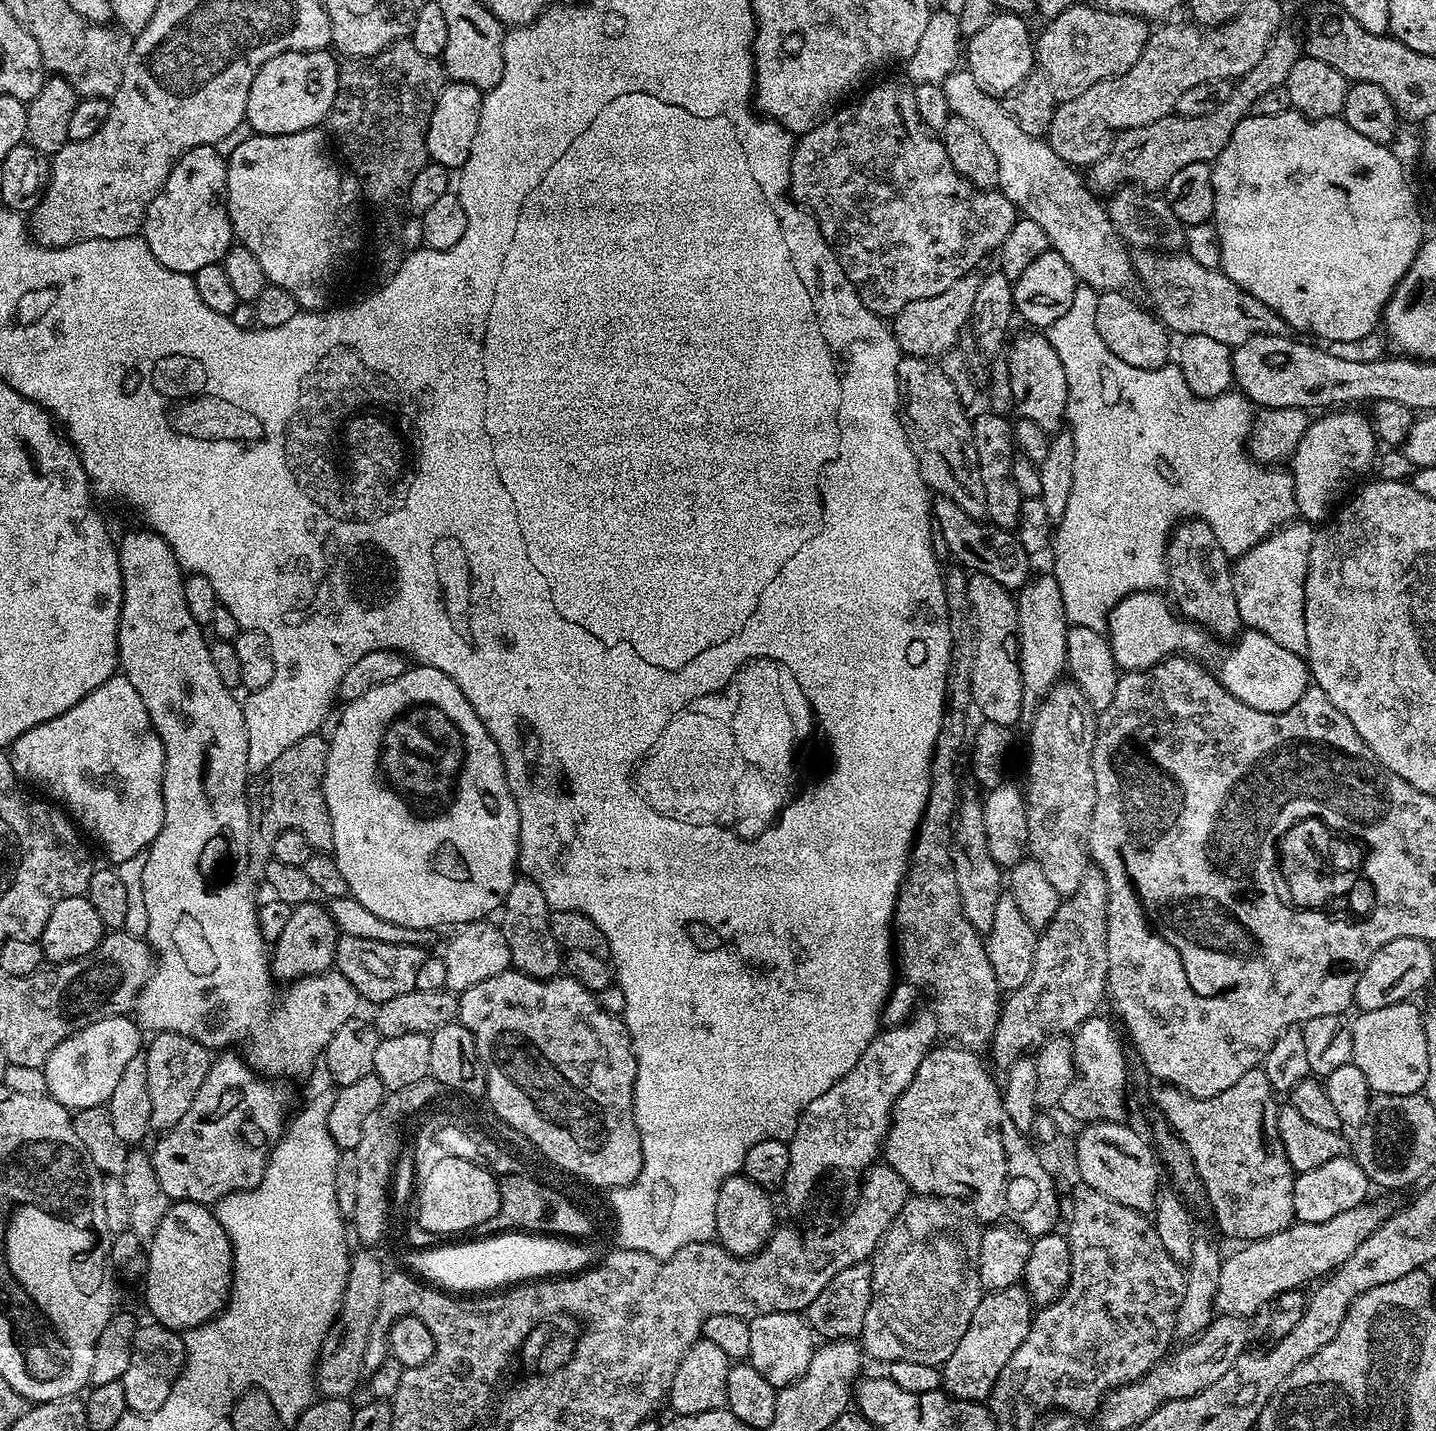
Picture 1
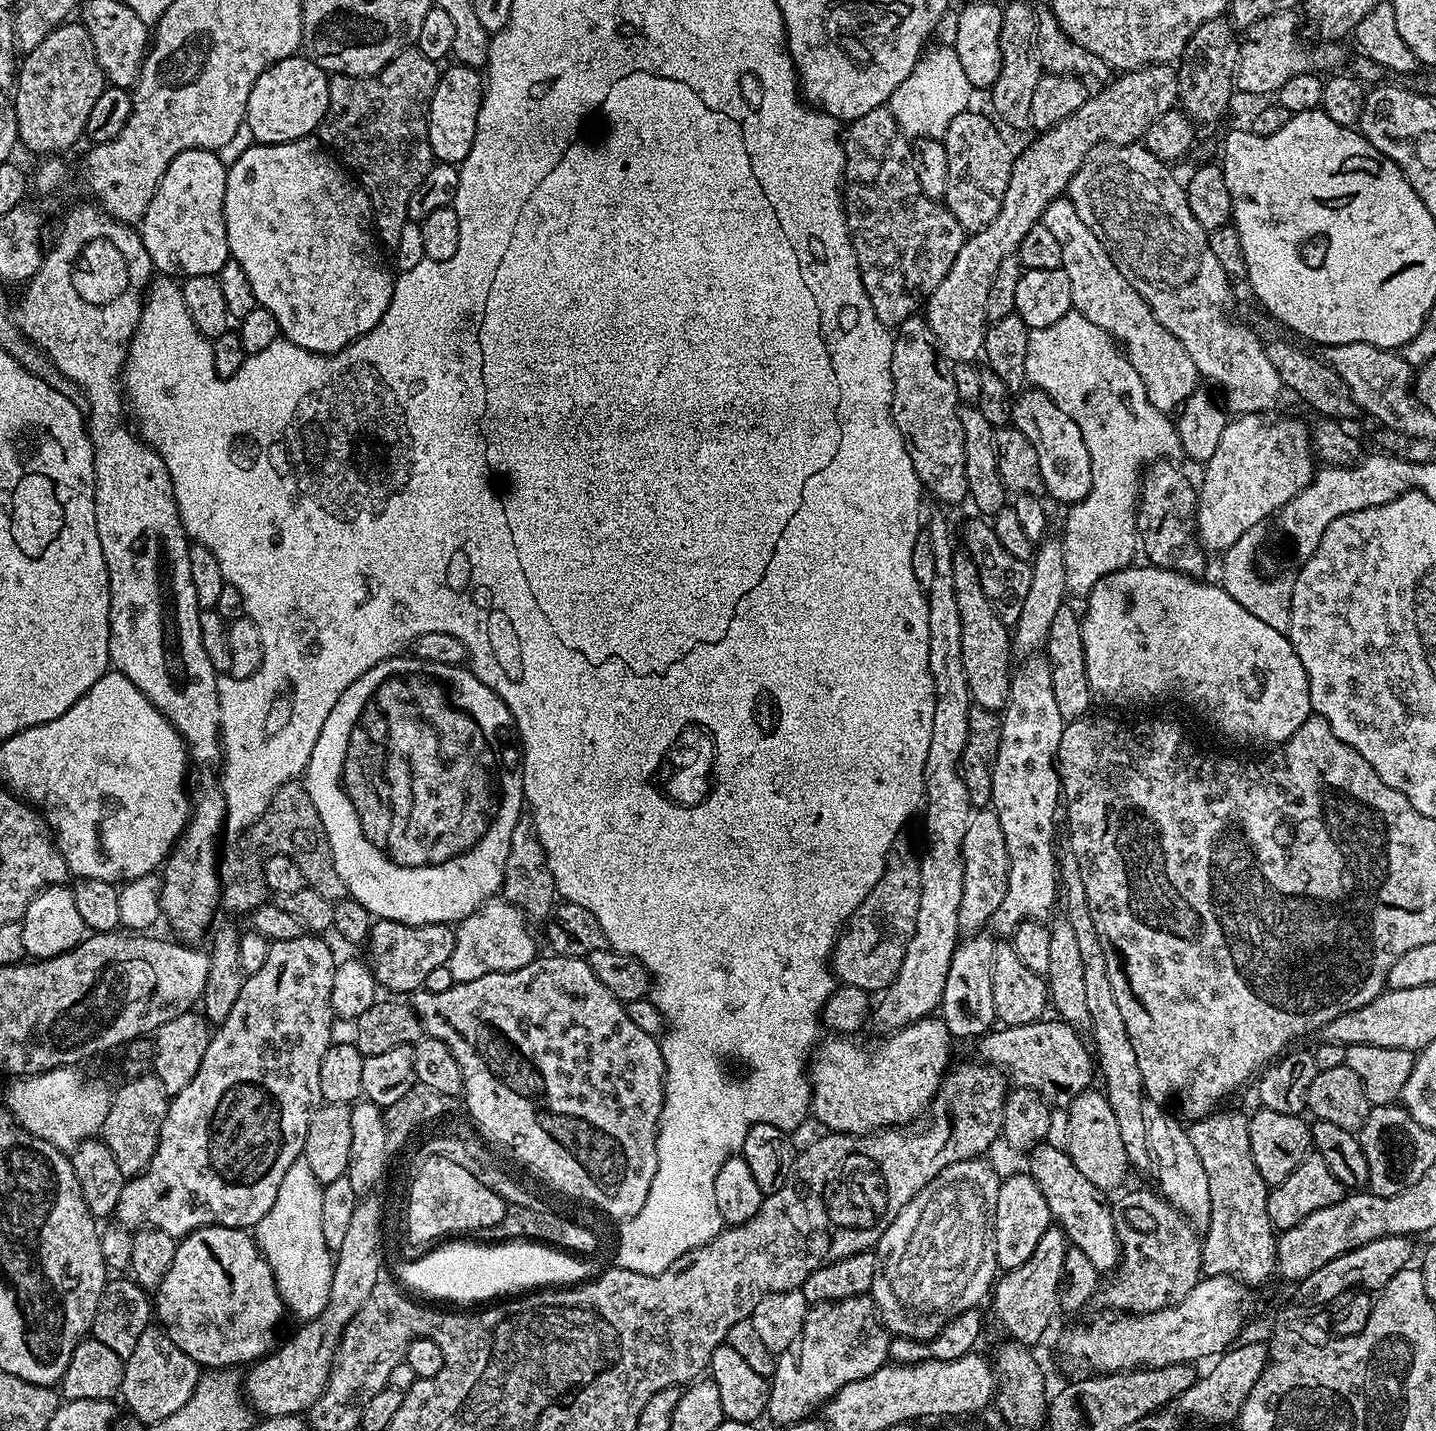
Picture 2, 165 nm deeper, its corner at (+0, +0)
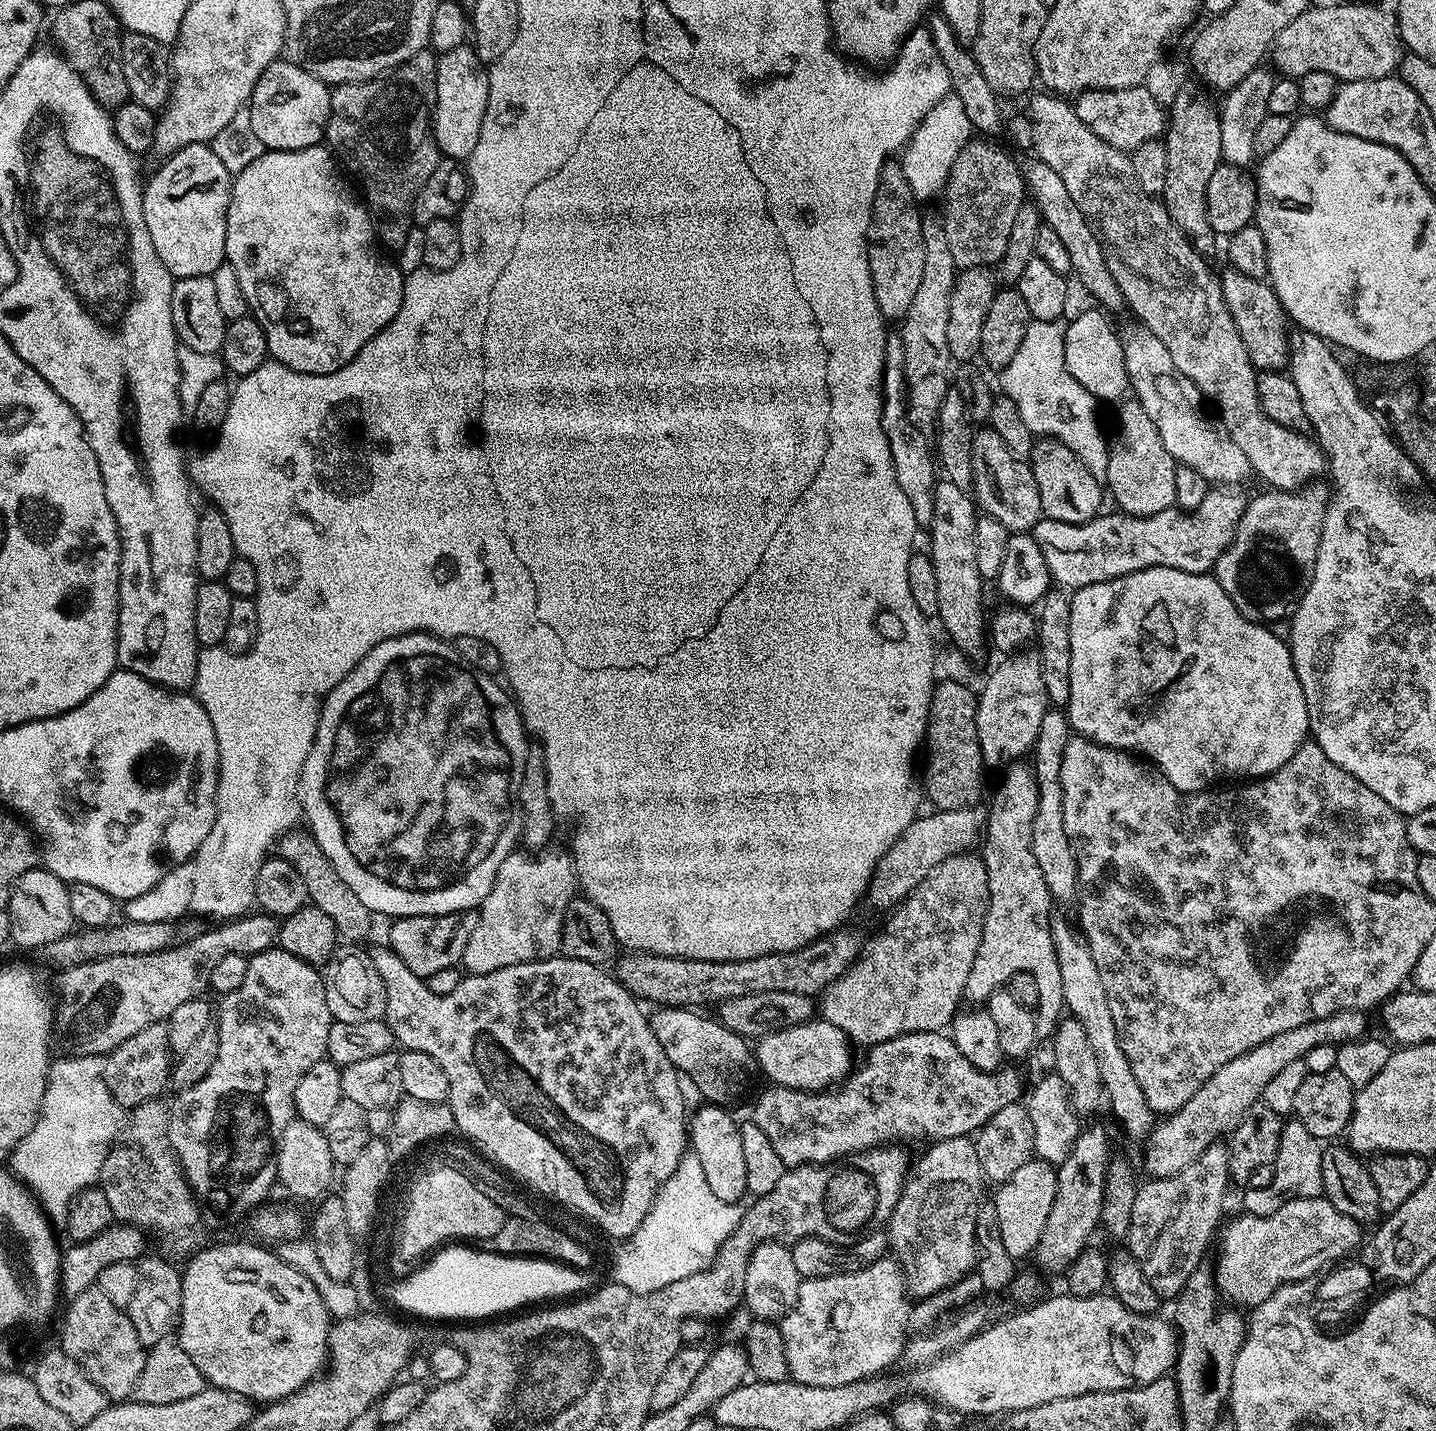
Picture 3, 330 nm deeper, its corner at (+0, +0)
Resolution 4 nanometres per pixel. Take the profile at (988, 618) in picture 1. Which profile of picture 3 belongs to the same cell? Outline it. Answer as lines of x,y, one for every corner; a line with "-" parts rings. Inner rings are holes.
944,478
934,490
934,514
927,529
934,578
938,582
938,620
944,623
952,644
968,656
976,656
986,648
986,612
984,616
984,587
986,581
978,570
974,551
974,530
978,519
975,499
958,490
954,482

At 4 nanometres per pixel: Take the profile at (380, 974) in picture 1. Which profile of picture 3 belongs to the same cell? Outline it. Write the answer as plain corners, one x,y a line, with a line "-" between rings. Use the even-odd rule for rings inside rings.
478,911
451,912
437,916
398,916
391,924
387,943
392,952
398,954
402,962
406,962
406,970
427,978
438,970
455,968
463,961
466,942
470,942
470,934
474,934
474,926
478,926

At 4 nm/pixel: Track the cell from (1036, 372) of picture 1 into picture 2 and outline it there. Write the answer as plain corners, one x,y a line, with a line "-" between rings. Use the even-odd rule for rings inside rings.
1028,386
1017,396
1020,397
1017,400
1015,397
1010,404
1010,424
1030,438
1038,454
1038,470
1042,470
1044,492
1052,495
1063,506
1077,504
1086,498
1092,485
1090,450
1086,450
1086,438
1082,438
1078,422
1074,422
1070,414
1058,410
1055,402
1041,388

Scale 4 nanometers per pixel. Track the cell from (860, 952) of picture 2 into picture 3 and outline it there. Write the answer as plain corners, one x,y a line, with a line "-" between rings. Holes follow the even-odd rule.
837,930
827,936
821,936
813,944
807,944
806,947
793,952
775,952
745,960
699,960
698,958
682,958
681,956
659,956
653,952
629,951
624,954
624,957
621,955
615,961
617,964
614,975
616,981
637,1000
641,1002
649,1000
652,1006
665,1008
696,1010
701,1007
699,1004
719,1006
724,1000
742,998
743,995
763,994
766,991
786,991
787,993
815,997
817,994
823,993
825,988
830,987
861,954
862,939
860,940
859,934
844,931

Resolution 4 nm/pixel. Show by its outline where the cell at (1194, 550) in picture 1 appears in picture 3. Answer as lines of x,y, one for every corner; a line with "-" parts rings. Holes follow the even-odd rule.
1128,398
1120,405
1120,413
1116,416
1116,433
1113,436
1111,433
1108,445
1106,488
1111,499
1112,496
1116,499
1115,507
1119,511
1130,516
1153,516
1175,505
1174,474
1178,465
1170,450
1162,446
1158,426
1150,422
1150,414
1142,410
1140,403

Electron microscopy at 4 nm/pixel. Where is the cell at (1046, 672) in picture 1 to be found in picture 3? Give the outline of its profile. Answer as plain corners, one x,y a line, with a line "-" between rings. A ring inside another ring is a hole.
1013,762
1003,769
1002,775
1004,777
992,796
992,809
989,807
986,812
982,855
990,886
990,902
982,942
978,942
978,954
974,954
970,978
966,978
964,1000
972,1006
983,1005
1007,986
1014,974
1030,974
1034,982
1038,982
1040,995
1038,1032
1041,1037
1048,1038
1055,1033
1066,1009
1062,973
1058,971
1052,941
1054,901
1046,886
1046,878
1042,878
1042,869
1034,859
1032,845
1034,814
1038,810
1038,782
1028,762

